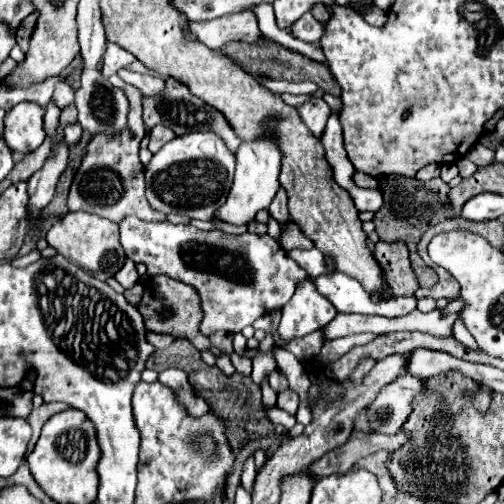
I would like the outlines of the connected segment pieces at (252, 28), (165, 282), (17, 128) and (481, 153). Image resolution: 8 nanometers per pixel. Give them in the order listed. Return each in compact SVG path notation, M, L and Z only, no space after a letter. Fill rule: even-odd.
M246 9L240 13L232 13L228 17L218 17L212 21L188 23L184 35L192 35L196 41L204 43L208 49L220 51L230 41L246 41L254 43L260 39L260 29L256 23L256 15Z
M154 277L152 281L146 281L144 283L146 291L144 291L144 297L138 305L138 311L142 313L144 317L144 325L148 331L154 331L154 333L166 333L166 335L172 335L174 339L188 339L192 341L192 345L198 349L198 351L210 351L214 355L222 355L224 351L216 345L212 345L208 341L208 337L204 337L200 333L200 321L202 321L202 309L200 309L200 299L196 295L196 291L186 285L186 283L180 283L180 281L174 281L174 279L168 279L168 277ZM164 311L170 311L172 317L162 317Z
M18 103L14 109L6 113L4 123L4 141L18 155L34 151L46 139L44 107L40 107L38 103Z
M478 143L478 145L472 147L472 153L468 153L468 159L472 163L476 163L478 167L486 167L486 165L490 165L494 161L494 151L490 151L490 149L486 149L484 145Z

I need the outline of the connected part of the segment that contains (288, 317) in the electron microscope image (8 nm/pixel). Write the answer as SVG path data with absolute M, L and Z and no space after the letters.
M312 281L298 283L294 297L282 307L282 319L280 319L280 337L290 341L294 337L304 337L312 331L322 329L338 313L336 307L316 293L316 285L312 287Z

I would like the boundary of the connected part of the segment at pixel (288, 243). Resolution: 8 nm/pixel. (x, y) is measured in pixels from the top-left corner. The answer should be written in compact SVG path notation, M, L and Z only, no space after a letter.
M292 223L288 225L284 231L282 231L282 237L280 237L280 245L286 249L286 251L292 251L292 249L312 249L312 241L308 237L304 237L304 233L300 233L298 225Z

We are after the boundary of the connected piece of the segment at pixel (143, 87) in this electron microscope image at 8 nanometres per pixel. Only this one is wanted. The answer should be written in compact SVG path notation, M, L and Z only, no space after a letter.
M120 69L118 77L130 85L134 85L136 89L140 89L144 95L152 97L164 91L164 81L158 75L142 75L142 73L134 73L130 69Z

